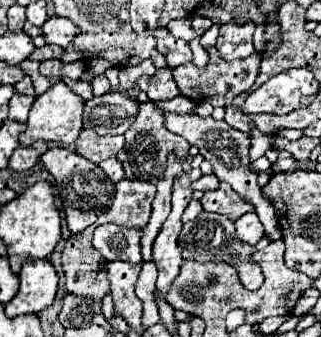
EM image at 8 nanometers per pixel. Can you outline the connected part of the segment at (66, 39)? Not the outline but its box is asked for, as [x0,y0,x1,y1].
[41,16,81,48]

